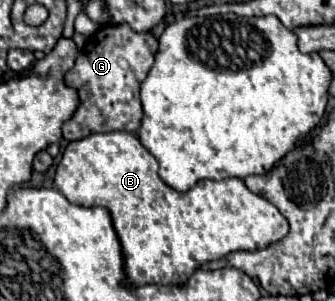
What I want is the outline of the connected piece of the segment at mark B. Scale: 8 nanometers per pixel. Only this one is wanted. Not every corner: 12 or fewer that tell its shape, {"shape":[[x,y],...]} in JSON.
{"shape":[[132,132],[66,146],[54,176],[104,206],[132,284],[182,284],[288,220],[244,180],[178,192]]}

